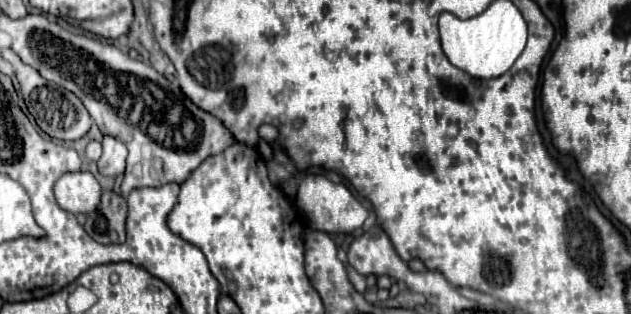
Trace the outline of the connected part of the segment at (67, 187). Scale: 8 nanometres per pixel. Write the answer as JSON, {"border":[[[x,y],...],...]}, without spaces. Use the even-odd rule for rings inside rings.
{"border":[[[67,173],[55,183],[55,199],[59,207],[71,213],[93,213],[101,201],[101,185],[93,173]]]}

